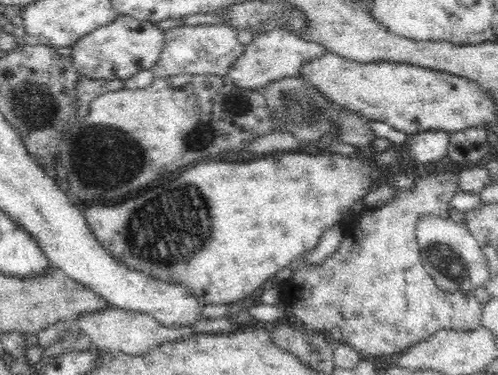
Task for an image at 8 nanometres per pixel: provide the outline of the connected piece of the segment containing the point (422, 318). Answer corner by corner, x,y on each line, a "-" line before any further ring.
444,172
439,174
430,174
429,176
422,176
416,179
414,188
406,190
398,190
396,197
392,202
386,203
380,207
365,209
362,212
361,217
354,223
354,230
344,232
341,244
330,257
326,258
322,263
316,265
299,266
297,270
293,271
291,276
282,280
278,284
278,288
281,291
282,309
287,309
287,313
292,313
304,324
306,331
322,331
327,332
329,329
338,326
341,330
341,337
339,342
348,343
354,347
356,352
361,354
361,358
379,358
381,356
392,356
396,352
404,352
408,350
413,344
420,342
428,336
432,336
438,329
450,329
450,330
474,330
481,326
482,312
481,304
474,298
474,295
469,291
455,290
445,291
444,289
436,285
436,281
432,279
425,266
421,262
421,249
417,243
417,220
422,215
436,215
446,216
449,213
450,201
453,196
458,194
459,177
456,174
450,172

